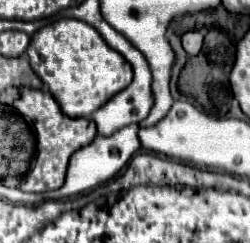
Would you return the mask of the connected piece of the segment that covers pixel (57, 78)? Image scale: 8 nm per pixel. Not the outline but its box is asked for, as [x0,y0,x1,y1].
[26,19,132,117]

